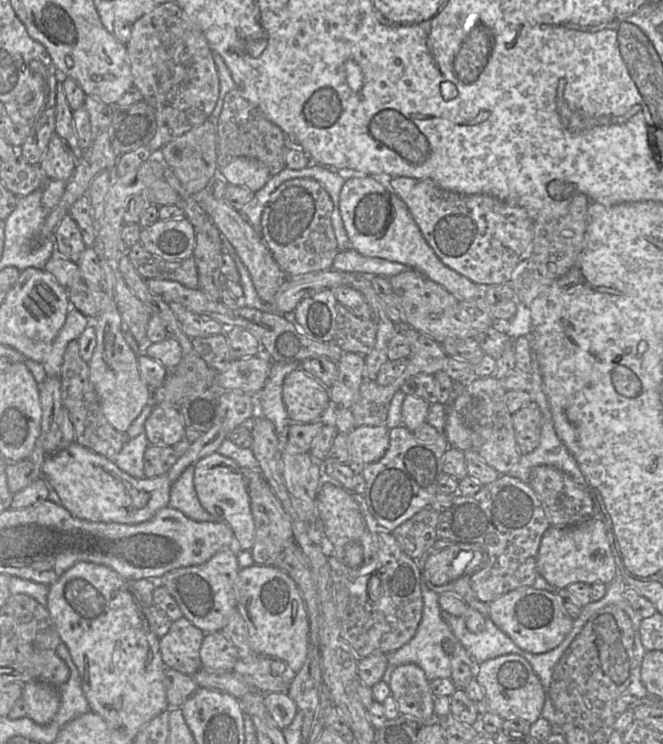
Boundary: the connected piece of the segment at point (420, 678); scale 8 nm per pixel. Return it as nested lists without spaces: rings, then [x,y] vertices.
[[[404,664],[395,667],[389,667],[386,671],[383,681],[388,683],[391,697],[397,704],[400,716],[408,716],[414,719],[431,722],[436,719],[434,713],[435,696],[431,693],[429,680],[424,671],[414,664]]]

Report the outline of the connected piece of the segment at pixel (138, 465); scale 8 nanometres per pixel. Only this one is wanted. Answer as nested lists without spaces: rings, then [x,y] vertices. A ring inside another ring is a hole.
[[[142,432],[129,438],[121,451],[112,459],[114,463],[128,474],[142,478],[144,475],[144,453],[152,445]]]

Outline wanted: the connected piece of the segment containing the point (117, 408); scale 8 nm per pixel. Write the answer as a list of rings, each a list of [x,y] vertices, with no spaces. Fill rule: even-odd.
[[[109,296],[109,307],[90,319],[90,325],[96,333],[96,346],[88,361],[90,381],[99,396],[106,419],[118,431],[126,432],[142,410],[152,402],[153,388],[141,377],[138,354],[124,338],[121,315],[113,298]]]

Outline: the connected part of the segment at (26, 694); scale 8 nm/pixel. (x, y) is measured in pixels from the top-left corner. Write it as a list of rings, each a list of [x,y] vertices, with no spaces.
[[[41,680],[23,684],[21,700],[26,704],[26,717],[40,725],[49,723],[60,706],[58,688]]]

